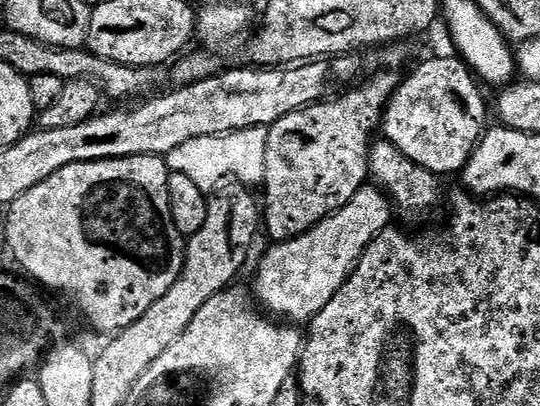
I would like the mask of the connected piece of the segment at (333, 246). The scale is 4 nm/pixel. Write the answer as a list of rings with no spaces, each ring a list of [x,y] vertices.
[[[366,186],[357,191],[351,202],[321,220],[310,232],[294,240],[274,243],[273,249],[262,258],[261,269],[257,272],[256,299],[260,307],[294,325],[308,325],[357,271],[369,244],[390,227],[392,211],[390,197],[380,187]]]

